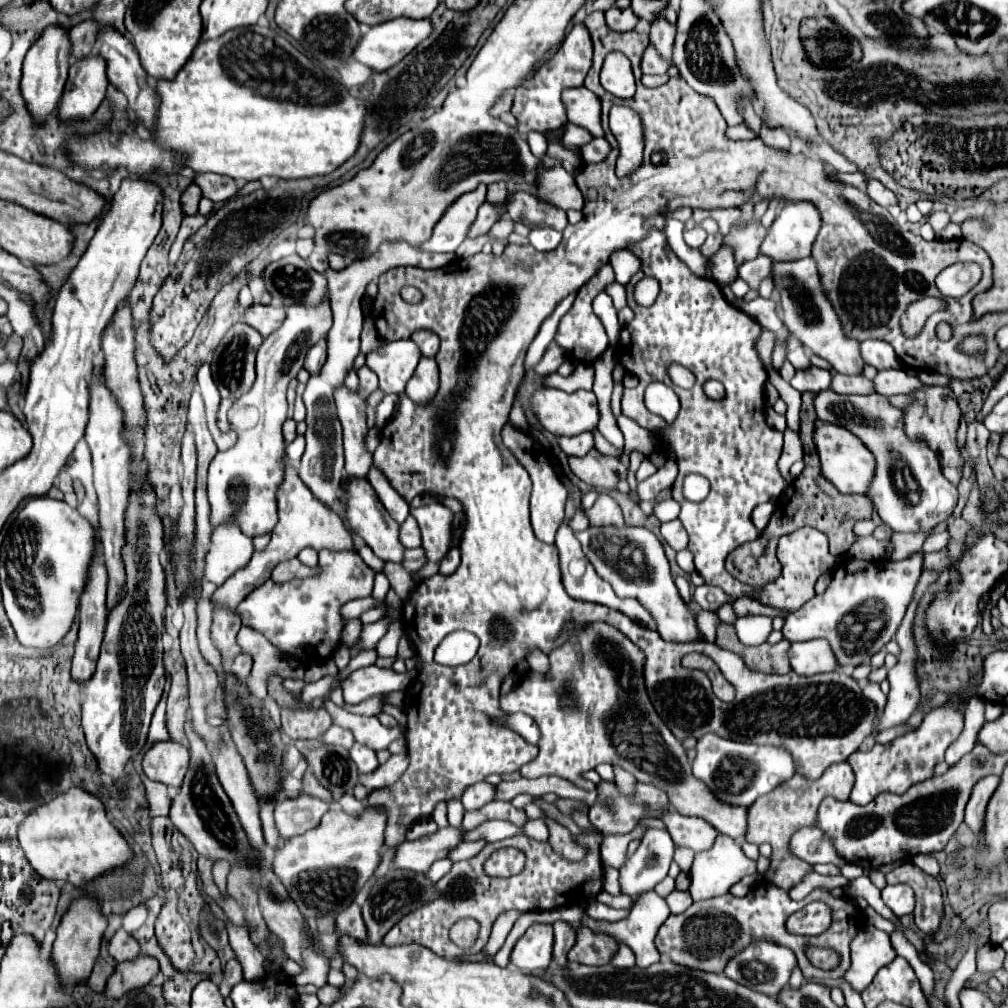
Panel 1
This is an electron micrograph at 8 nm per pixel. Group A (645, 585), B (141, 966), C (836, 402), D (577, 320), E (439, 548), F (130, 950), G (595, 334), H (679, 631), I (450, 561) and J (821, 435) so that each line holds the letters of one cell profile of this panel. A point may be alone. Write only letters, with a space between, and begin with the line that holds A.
A H
B
C
D G
E
F
I
J

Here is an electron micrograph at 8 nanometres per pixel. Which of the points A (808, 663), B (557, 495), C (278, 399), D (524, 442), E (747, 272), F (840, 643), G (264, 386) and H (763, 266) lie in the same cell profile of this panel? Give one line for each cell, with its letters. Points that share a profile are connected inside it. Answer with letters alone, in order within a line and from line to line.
A
B D
C G
E H
F

